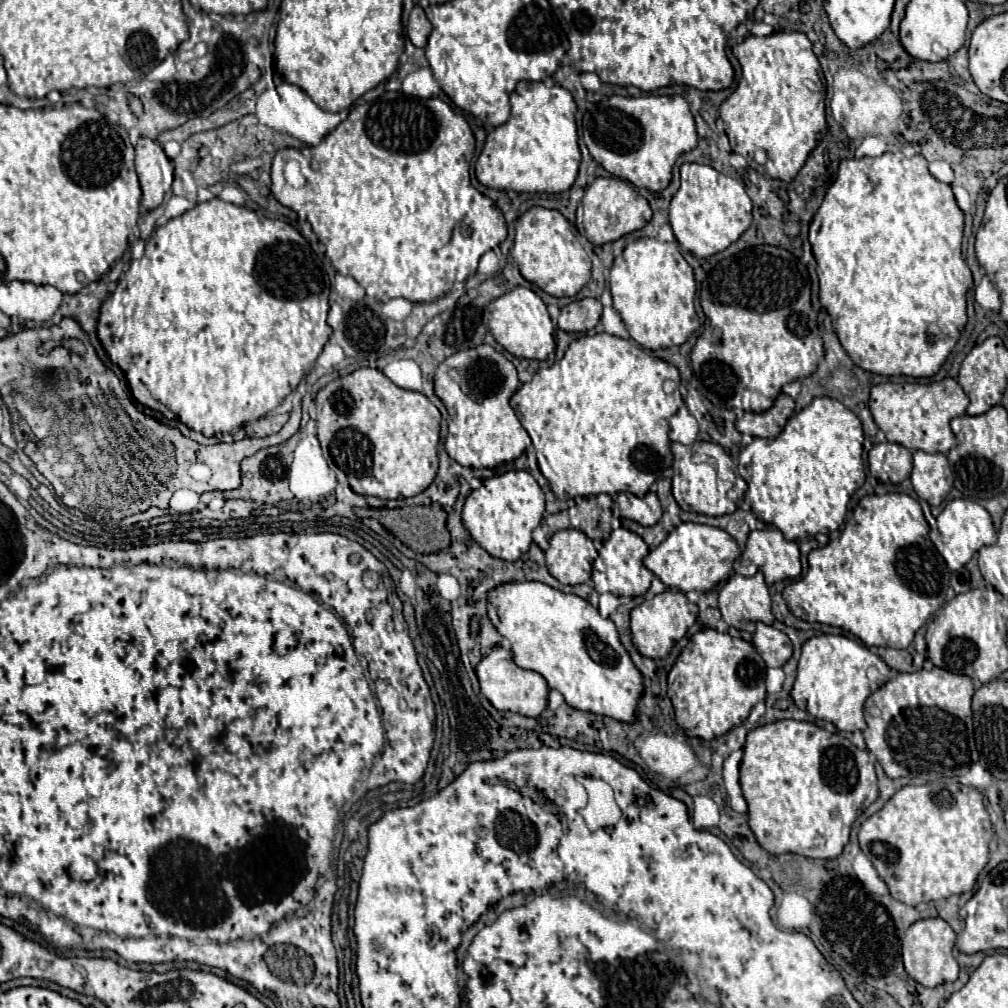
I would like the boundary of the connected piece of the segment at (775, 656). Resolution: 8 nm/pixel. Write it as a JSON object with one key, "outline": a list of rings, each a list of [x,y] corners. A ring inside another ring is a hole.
{"outline":[[[756,624],[756,632],[752,636],[752,644],[756,646],[758,654],[766,662],[766,666],[784,666],[792,656],[792,642],[790,638],[776,630],[774,626]]]}

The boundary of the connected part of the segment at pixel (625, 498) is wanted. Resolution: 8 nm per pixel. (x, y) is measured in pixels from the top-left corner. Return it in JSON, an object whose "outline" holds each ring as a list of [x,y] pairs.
{"outline":[[[622,492],[618,494],[612,512],[616,518],[634,520],[642,526],[654,526],[662,516],[660,500],[654,492],[648,492],[642,498],[630,492]]]}

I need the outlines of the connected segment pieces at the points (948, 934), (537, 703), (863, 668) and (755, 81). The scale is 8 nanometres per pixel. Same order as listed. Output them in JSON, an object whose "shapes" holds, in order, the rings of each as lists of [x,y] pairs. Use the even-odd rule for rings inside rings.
{"shapes":[[[[926,918],[914,922],[902,940],[902,958],[904,968],[910,978],[922,986],[940,986],[944,982],[954,982],[958,978],[958,962],[952,954],[956,942],[956,932],[942,918]]],[[[494,648],[476,666],[476,676],[480,680],[482,694],[492,702],[492,706],[496,710],[510,710],[510,712],[518,712],[518,714],[524,714],[530,718],[538,718],[546,710],[546,702],[548,702],[546,680],[534,670],[524,670],[524,668],[516,666],[512,650]]],[[[822,634],[804,642],[802,658],[798,662],[798,674],[790,690],[792,700],[798,708],[806,708],[812,716],[832,722],[842,732],[864,730],[864,702],[890,678],[886,662],[872,654],[860,640],[848,636]]],[[[772,32],[764,38],[748,36],[742,44],[736,44],[732,52],[742,66],[742,78],[732,96],[726,98],[718,108],[720,118],[726,124],[726,134],[730,138],[732,152],[744,156],[748,160],[748,166],[752,166],[760,174],[792,182],[798,170],[804,166],[808,154],[818,144],[818,134],[826,128],[826,86],[820,62],[812,52],[812,44],[804,32]],[[760,148],[768,154],[766,164],[754,162],[754,152]]]]}

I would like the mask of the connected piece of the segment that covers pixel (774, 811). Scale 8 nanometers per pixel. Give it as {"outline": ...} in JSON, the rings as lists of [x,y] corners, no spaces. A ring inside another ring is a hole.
{"outline":[[[778,720],[772,724],[764,724],[758,726],[754,730],[748,732],[746,736],[746,744],[744,744],[744,758],[740,762],[740,786],[742,786],[742,793],[748,804],[748,824],[758,840],[758,844],[768,850],[770,854],[800,854],[800,856],[808,856],[808,858],[836,858],[840,856],[840,852],[844,850],[844,846],[848,844],[850,838],[850,828],[854,824],[854,820],[858,818],[858,814],[868,808],[876,798],[878,798],[878,782],[876,782],[876,772],[874,772],[874,764],[870,762],[870,756],[866,750],[856,748],[848,738],[840,736],[840,734],[832,734],[826,732],[824,728],[818,728],[812,722],[798,722],[798,720]]]}

